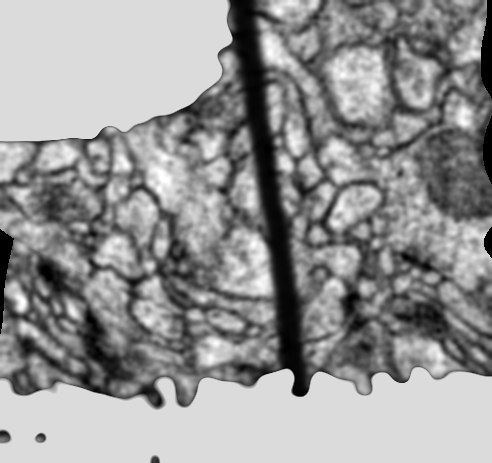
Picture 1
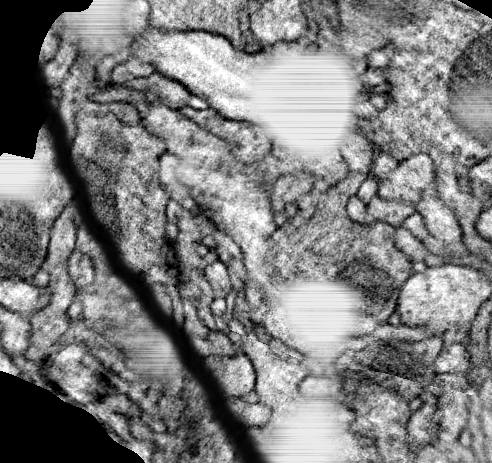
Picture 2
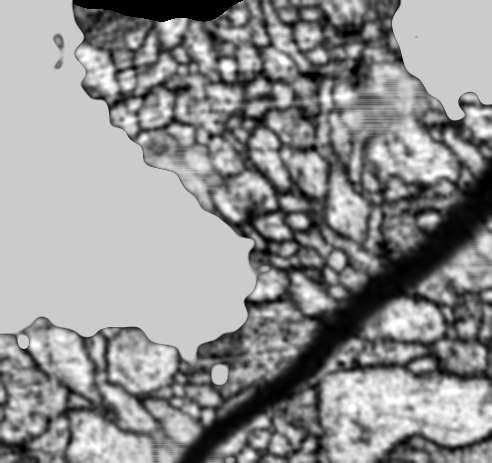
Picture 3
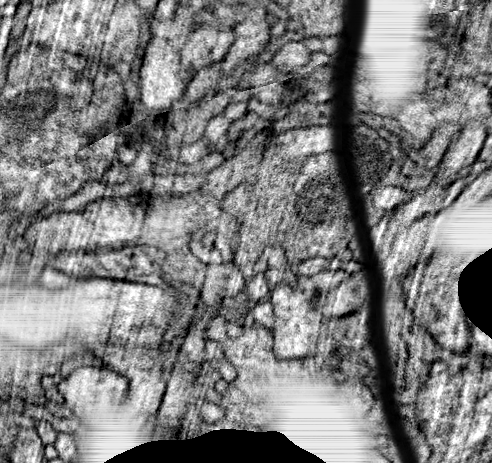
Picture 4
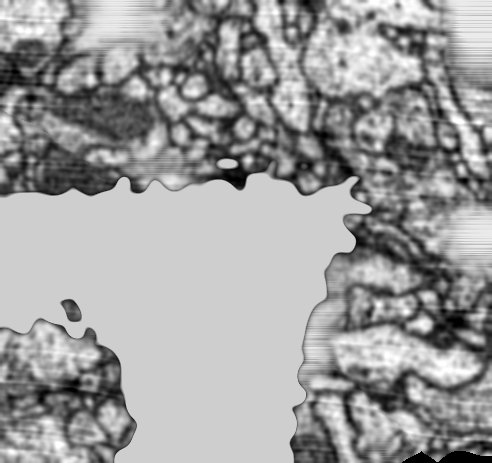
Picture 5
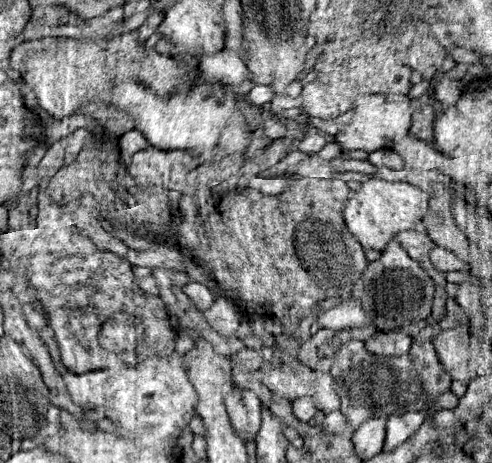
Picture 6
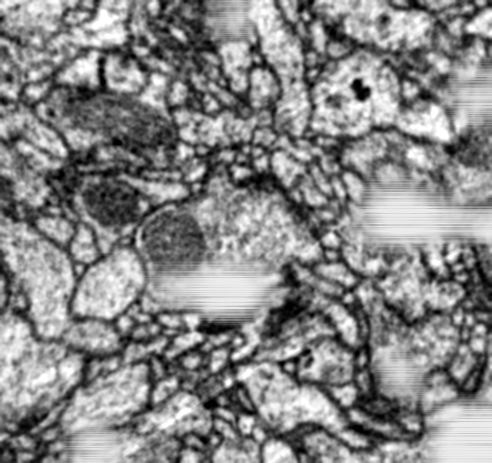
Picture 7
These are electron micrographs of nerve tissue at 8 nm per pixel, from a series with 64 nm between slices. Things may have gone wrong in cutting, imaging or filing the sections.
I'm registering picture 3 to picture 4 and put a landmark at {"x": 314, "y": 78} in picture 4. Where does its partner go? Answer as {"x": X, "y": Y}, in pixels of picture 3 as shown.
{"x": 239, "y": 195}

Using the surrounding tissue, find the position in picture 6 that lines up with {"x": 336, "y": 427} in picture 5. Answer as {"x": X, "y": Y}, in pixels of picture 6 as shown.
{"x": 237, "y": 26}

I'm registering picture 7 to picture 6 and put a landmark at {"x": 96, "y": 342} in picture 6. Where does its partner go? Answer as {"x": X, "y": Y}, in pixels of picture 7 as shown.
{"x": 415, "y": 173}

